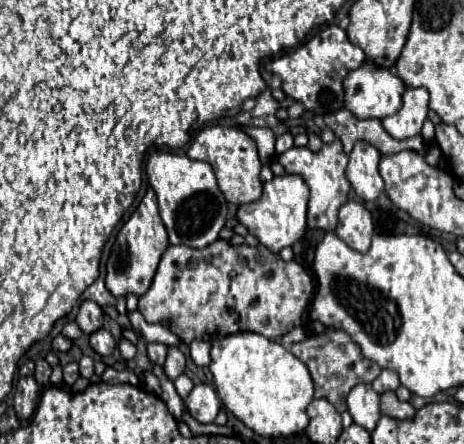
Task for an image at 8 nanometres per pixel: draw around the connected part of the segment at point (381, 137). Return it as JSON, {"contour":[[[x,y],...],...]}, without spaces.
{"contour":[[[347,108],[339,110],[337,114],[327,114],[323,120],[335,132],[335,136],[343,142],[345,154],[349,154],[353,150],[355,142],[359,142],[359,140],[369,142],[383,156],[395,154],[401,150],[415,150],[425,156],[429,150],[429,144],[425,142],[425,138],[421,134],[413,136],[413,138],[405,138],[405,140],[395,140],[385,132],[385,128],[381,126],[381,120],[375,120],[375,118],[359,120]]]}

